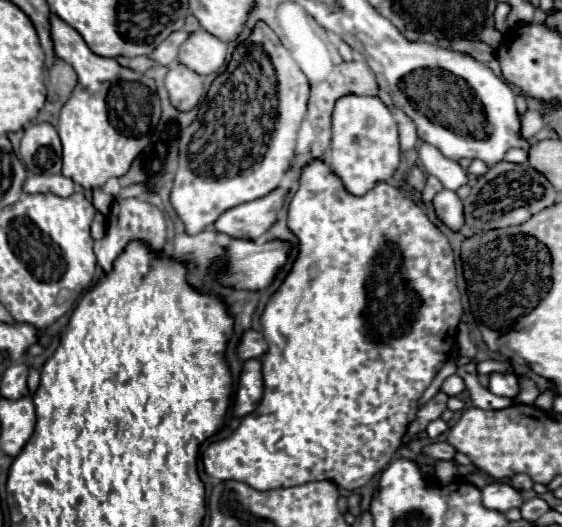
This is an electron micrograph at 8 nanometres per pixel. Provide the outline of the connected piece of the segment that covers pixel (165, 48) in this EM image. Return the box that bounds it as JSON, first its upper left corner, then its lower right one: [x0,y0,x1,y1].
[150,31,188,65]

